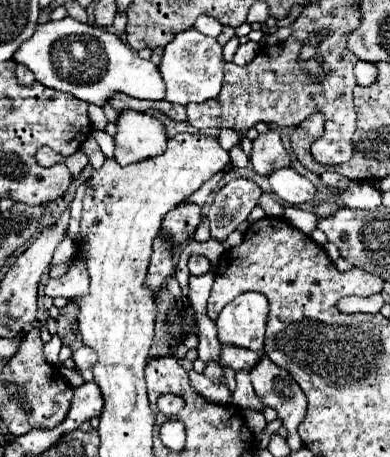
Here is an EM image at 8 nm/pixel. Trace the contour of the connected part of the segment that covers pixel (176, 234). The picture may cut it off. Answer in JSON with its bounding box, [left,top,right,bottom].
[162,202,202,248]

